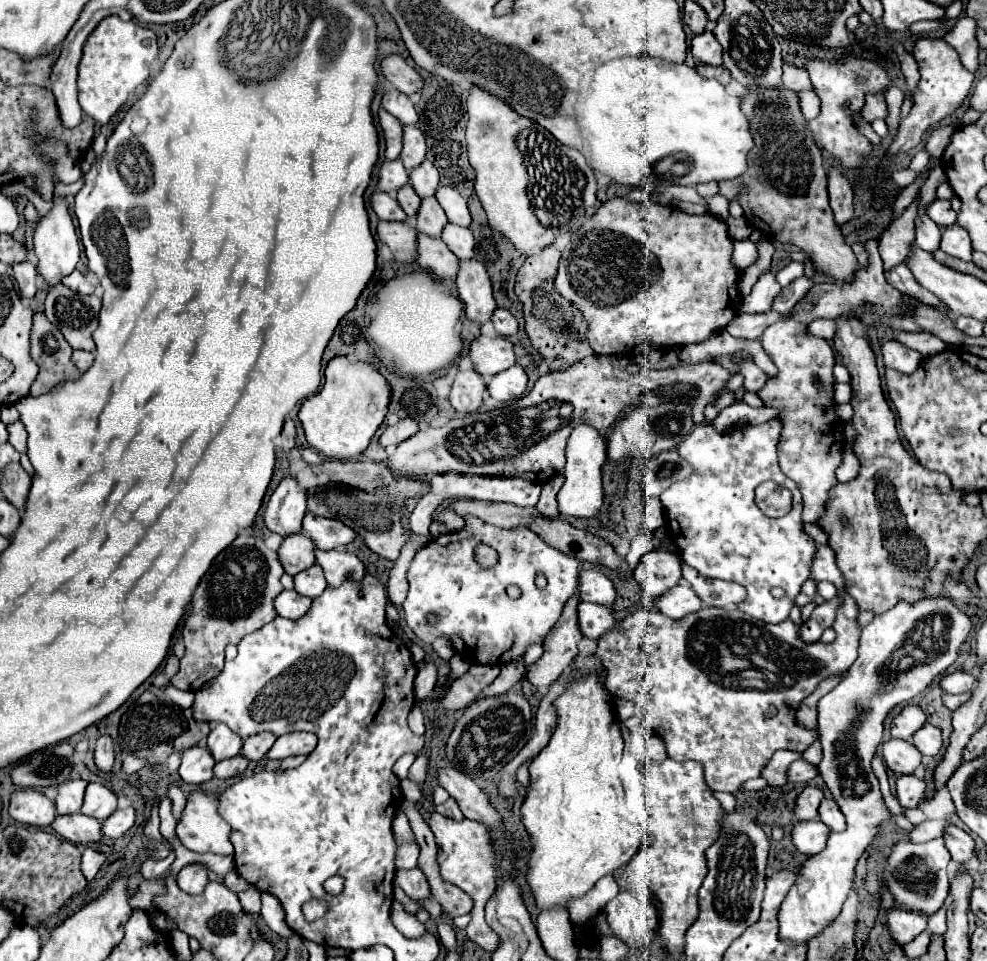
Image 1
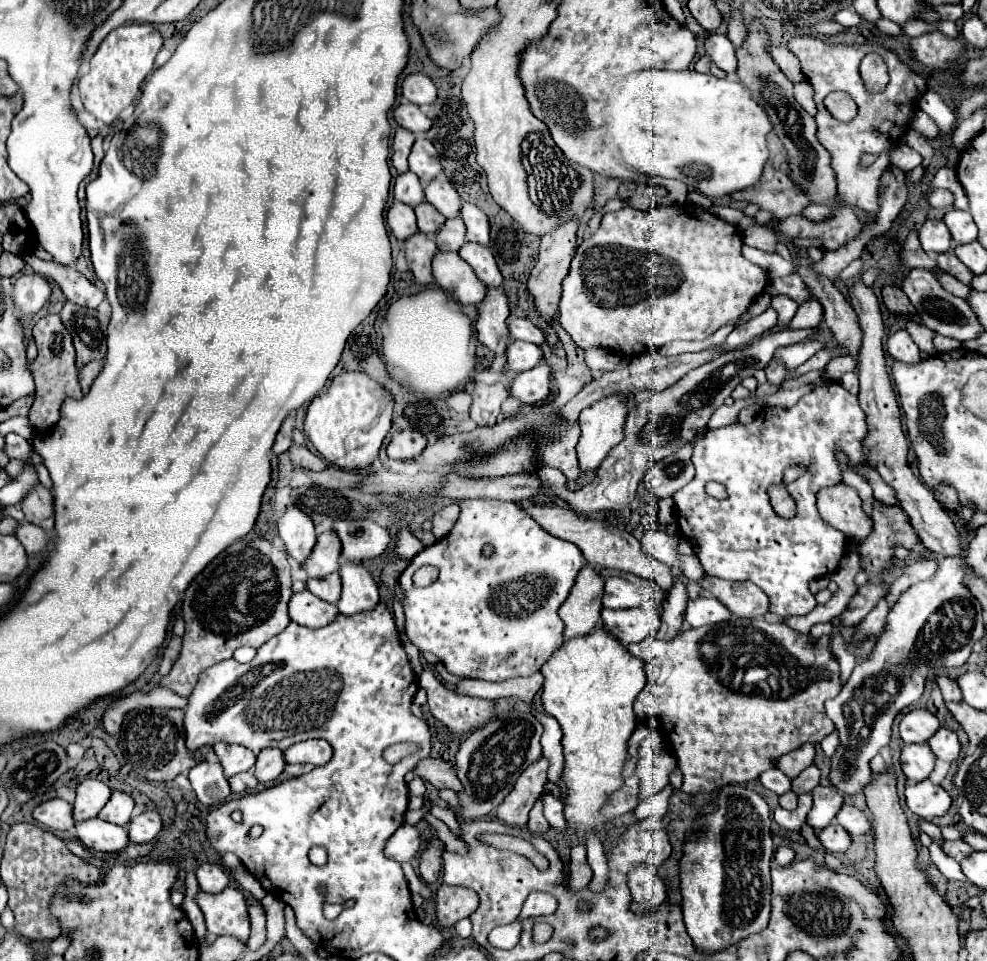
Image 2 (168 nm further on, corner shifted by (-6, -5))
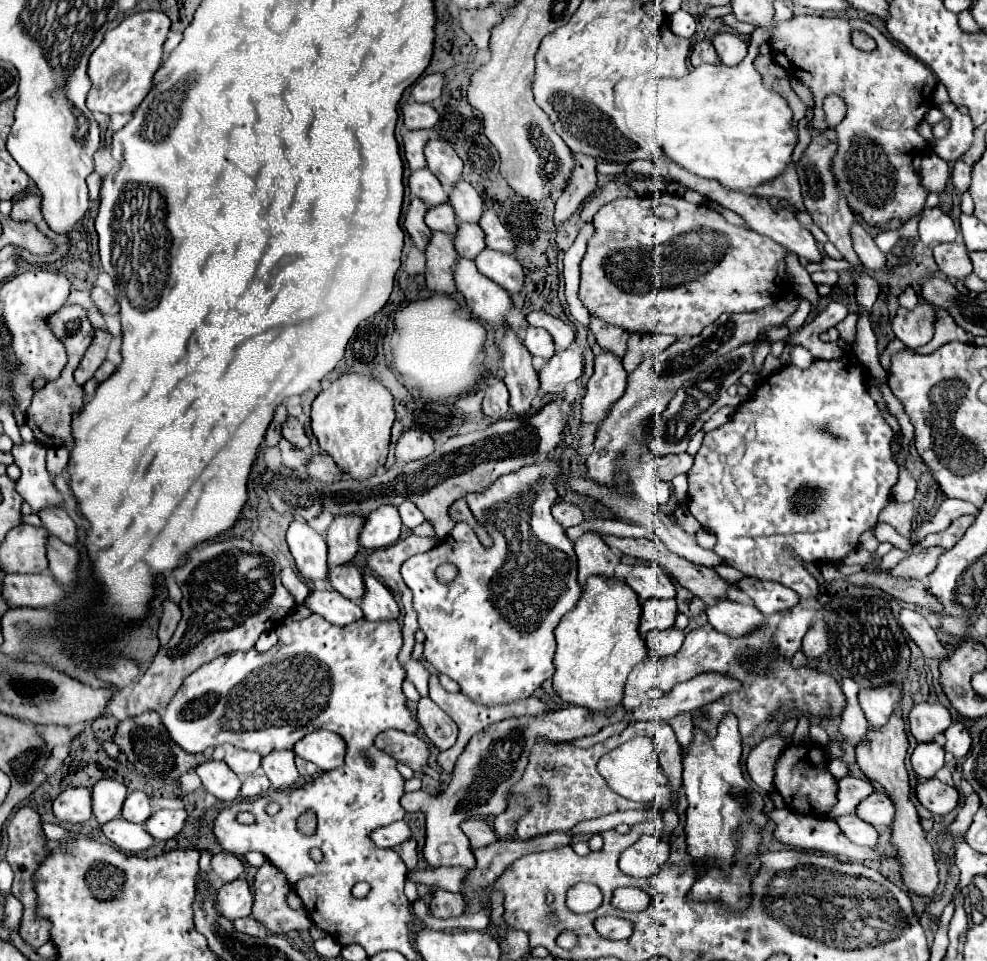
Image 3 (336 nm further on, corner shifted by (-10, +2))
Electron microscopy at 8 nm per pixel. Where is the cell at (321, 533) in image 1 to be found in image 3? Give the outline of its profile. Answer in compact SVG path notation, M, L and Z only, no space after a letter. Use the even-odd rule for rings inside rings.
M385 504L367 516L359 542L361 548L365 550L377 550L395 544L399 540L399 534L401 534L399 508Z

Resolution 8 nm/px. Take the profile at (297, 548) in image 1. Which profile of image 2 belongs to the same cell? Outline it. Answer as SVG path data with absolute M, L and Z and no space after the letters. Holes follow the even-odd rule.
M327 529L317 537L315 551L311 551L307 563L303 563L301 567L307 571L309 577L321 579L339 569L339 551L341 551L341 543L337 535L331 529Z

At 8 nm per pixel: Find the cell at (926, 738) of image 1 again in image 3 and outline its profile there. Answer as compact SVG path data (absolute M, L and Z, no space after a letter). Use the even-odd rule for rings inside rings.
M955 722L945 730L945 740L945 750L951 752L955 758L963 758L971 748L969 728L961 722Z

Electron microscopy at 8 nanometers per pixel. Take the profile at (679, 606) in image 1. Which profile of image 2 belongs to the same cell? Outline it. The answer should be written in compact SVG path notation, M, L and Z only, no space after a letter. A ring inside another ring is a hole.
M697 597L687 603L687 613L685 621L691 627L703 627L703 625L713 625L721 621L729 621L733 615L729 613L727 607L723 607L715 597Z

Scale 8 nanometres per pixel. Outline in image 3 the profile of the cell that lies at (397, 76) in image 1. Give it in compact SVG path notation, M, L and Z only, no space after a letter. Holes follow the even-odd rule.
M431 74L417 80L417 84L411 88L411 94L417 102L433 102L441 96L441 88L443 88L443 74Z

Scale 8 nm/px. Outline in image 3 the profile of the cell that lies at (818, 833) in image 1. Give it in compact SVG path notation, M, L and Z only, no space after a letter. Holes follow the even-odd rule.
M847 814L847 816L841 816L837 820L841 832L855 844L859 846L877 846L877 838L879 838L879 832L867 824L865 820L861 820L857 814Z

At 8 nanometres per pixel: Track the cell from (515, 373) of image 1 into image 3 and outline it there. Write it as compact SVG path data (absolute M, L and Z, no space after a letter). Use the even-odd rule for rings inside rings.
M573 348L557 352L539 372L541 392L561 394L569 382L575 382L583 374L583 366L585 362L581 352Z

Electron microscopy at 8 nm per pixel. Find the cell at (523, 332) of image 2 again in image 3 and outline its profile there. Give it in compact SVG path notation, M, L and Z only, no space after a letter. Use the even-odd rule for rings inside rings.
M529 312L527 314L527 322L531 324L531 326L541 326L541 328L545 328L551 336L553 336L553 340L555 340L555 346L559 348L559 350L565 350L565 348L569 348L571 344L573 344L573 340L575 340L575 330L573 330L573 326L571 324L567 324L567 322L563 322L563 320L559 320L559 318L555 318L555 316L551 316L551 314L547 314L547 312Z

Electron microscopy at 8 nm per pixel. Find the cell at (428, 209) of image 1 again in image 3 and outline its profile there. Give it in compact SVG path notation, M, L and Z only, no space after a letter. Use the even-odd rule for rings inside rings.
M467 222L459 224L457 236L455 236L455 250L459 252L461 258L473 260L485 248L487 248L485 234L479 228L479 224L467 224Z

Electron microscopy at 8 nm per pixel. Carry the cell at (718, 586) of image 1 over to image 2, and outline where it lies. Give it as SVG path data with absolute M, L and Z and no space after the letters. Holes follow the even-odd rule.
M711 575L701 577L699 587L709 595L719 599L735 617L759 617L767 613L767 595L753 583L735 583L725 579L715 579Z

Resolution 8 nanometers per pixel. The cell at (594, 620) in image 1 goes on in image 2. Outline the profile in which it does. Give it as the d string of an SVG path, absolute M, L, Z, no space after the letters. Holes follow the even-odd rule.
M651 607L641 609L601 609L601 621L609 635L621 639L623 645L643 641L659 629L659 611Z

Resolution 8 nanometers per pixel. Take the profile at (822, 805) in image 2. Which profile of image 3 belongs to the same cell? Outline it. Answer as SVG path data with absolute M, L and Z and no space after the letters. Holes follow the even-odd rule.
M845 776L839 780L839 802L831 808L829 818L837 820L839 816L845 814L853 814L855 808L859 806L861 800L865 800L867 796L871 796L875 792L875 786L871 780L867 778L855 778L855 776Z

